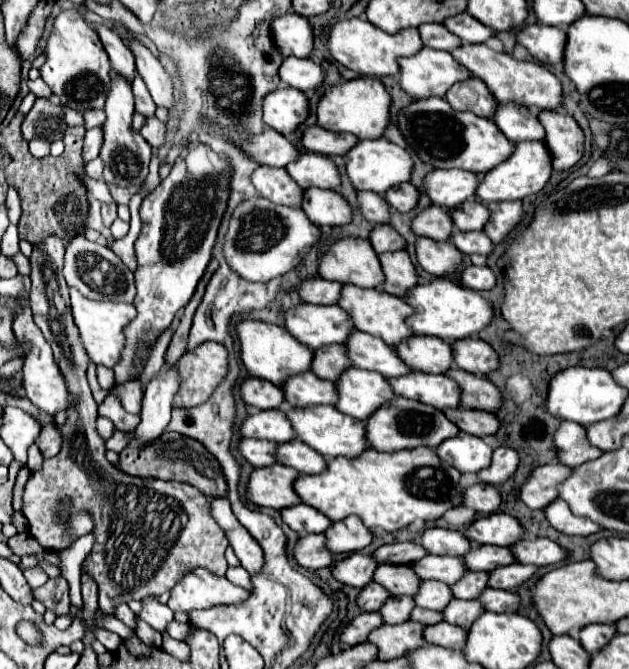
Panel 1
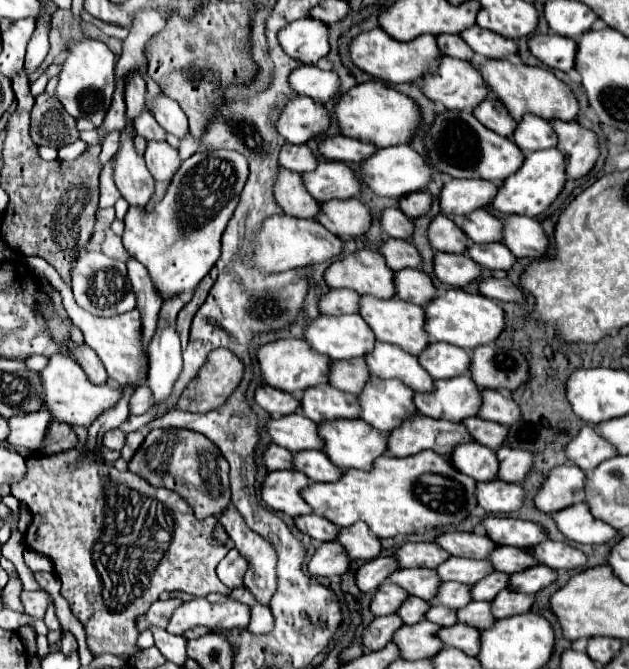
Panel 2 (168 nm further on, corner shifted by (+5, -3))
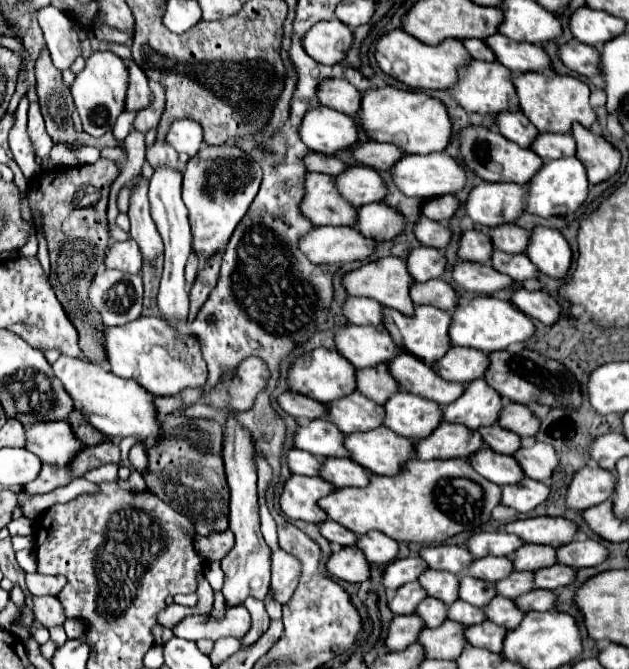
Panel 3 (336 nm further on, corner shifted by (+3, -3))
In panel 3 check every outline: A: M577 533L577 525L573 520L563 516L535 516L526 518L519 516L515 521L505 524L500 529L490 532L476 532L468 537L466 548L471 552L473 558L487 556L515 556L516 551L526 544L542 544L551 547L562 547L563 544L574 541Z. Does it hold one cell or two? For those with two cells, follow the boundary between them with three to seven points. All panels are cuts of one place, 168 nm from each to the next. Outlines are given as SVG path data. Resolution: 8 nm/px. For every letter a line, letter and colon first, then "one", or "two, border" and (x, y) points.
A: two, border (500, 528), (516, 534), (526, 543)

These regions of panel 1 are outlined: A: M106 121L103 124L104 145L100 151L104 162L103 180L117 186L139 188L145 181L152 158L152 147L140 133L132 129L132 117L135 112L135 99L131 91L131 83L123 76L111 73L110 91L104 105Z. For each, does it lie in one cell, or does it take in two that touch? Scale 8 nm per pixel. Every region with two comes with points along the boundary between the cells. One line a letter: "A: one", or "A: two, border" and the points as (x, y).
A: one

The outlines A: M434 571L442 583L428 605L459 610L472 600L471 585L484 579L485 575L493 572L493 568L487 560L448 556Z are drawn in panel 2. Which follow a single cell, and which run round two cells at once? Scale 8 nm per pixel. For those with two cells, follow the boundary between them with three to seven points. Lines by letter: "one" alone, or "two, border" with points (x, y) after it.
A: two, border (442, 582), (456, 581), (470, 586)

